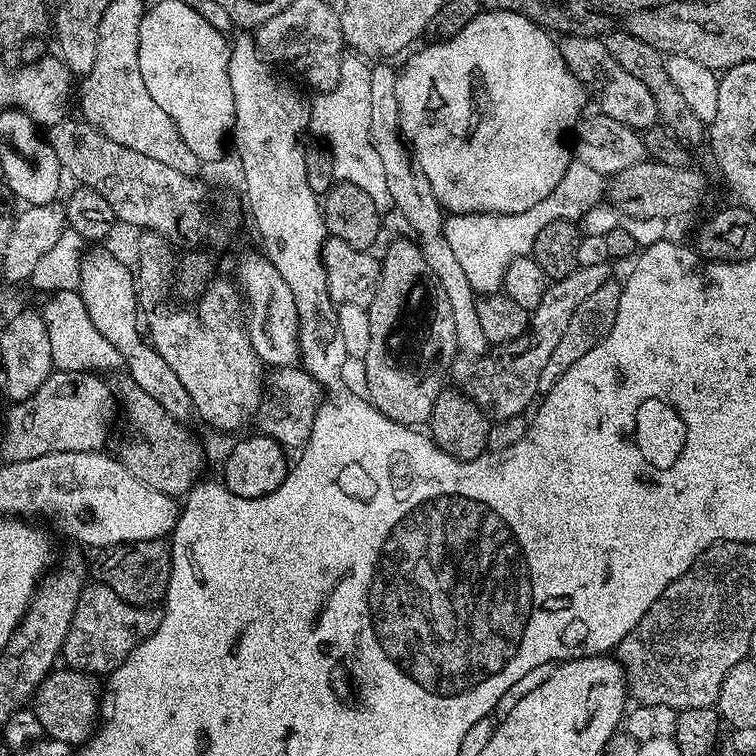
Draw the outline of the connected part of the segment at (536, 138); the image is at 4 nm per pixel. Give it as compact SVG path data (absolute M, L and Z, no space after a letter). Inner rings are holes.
M481 10L472 21L467 22L462 30L458 30L453 36L447 39L437 39L434 44L428 44L421 52L413 51L408 61L404 64L404 69L401 67L397 78L397 98L398 110L400 111L400 130L405 141L410 142L414 149L414 160L416 164L425 169L428 173L429 180L433 184L434 194L437 196L437 202L445 213L455 214L461 216L462 214L470 214L471 212L497 212L498 214L518 214L522 210L530 210L530 206L542 202L542 198L546 198L546 194L550 194L550 190L554 190L554 186L558 186L558 182L562 182L562 174L566 174L570 163L570 148L563 144L560 139L564 136L564 131L571 129L585 115L584 100L586 104L586 93L584 87L574 78L574 74L570 74L570 70L566 66L566 62L560 53L559 43L554 39L553 33L549 32L547 28L539 28L534 22L530 22L530 18L526 18L522 14L514 14L513 12L489 12Z

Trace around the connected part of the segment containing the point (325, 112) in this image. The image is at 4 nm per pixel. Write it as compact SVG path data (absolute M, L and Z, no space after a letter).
M348 54L340 61L340 77L336 79L336 85L333 88L321 91L320 96L310 104L310 115L308 126L311 135L321 136L328 145L327 151L332 158L332 169L336 175L336 180L341 184L358 186L358 190L374 202L374 206L382 214L388 214L393 211L393 204L390 198L389 187L386 186L385 171L382 170L381 159L378 154L374 154L374 149L370 146L370 78L372 69L359 55Z

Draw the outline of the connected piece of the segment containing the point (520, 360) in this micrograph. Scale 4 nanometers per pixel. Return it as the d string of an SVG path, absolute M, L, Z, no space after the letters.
M581 263L573 272L566 274L566 278L551 281L545 287L538 306L531 309L527 332L515 343L501 344L487 354L475 358L464 354L453 360L450 365L451 383L453 380L456 383L453 385L493 421L525 415L527 408L531 409L537 399L542 366L546 366L546 358L550 358L554 346L558 346L558 338L562 338L566 322L570 322L574 310L582 306L582 301L590 298L590 294L594 294L594 290L598 290L598 286L605 284L608 279L610 272L606 265Z

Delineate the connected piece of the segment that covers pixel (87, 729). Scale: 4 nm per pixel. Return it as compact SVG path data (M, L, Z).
M60 666L40 683L30 707L38 722L42 722L45 737L79 746L96 731L102 695L101 681L96 680L99 679L93 673Z

